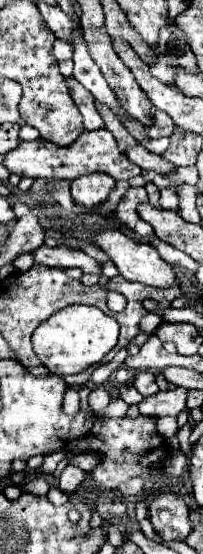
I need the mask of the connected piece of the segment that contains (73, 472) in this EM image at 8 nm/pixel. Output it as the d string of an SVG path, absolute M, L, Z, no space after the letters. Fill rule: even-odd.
M68 464L68 466L64 468L64 472L60 474L60 478L58 478L58 488L60 488L64 494L74 494L74 492L80 488L84 476L86 476L86 472L84 472L82 468Z

